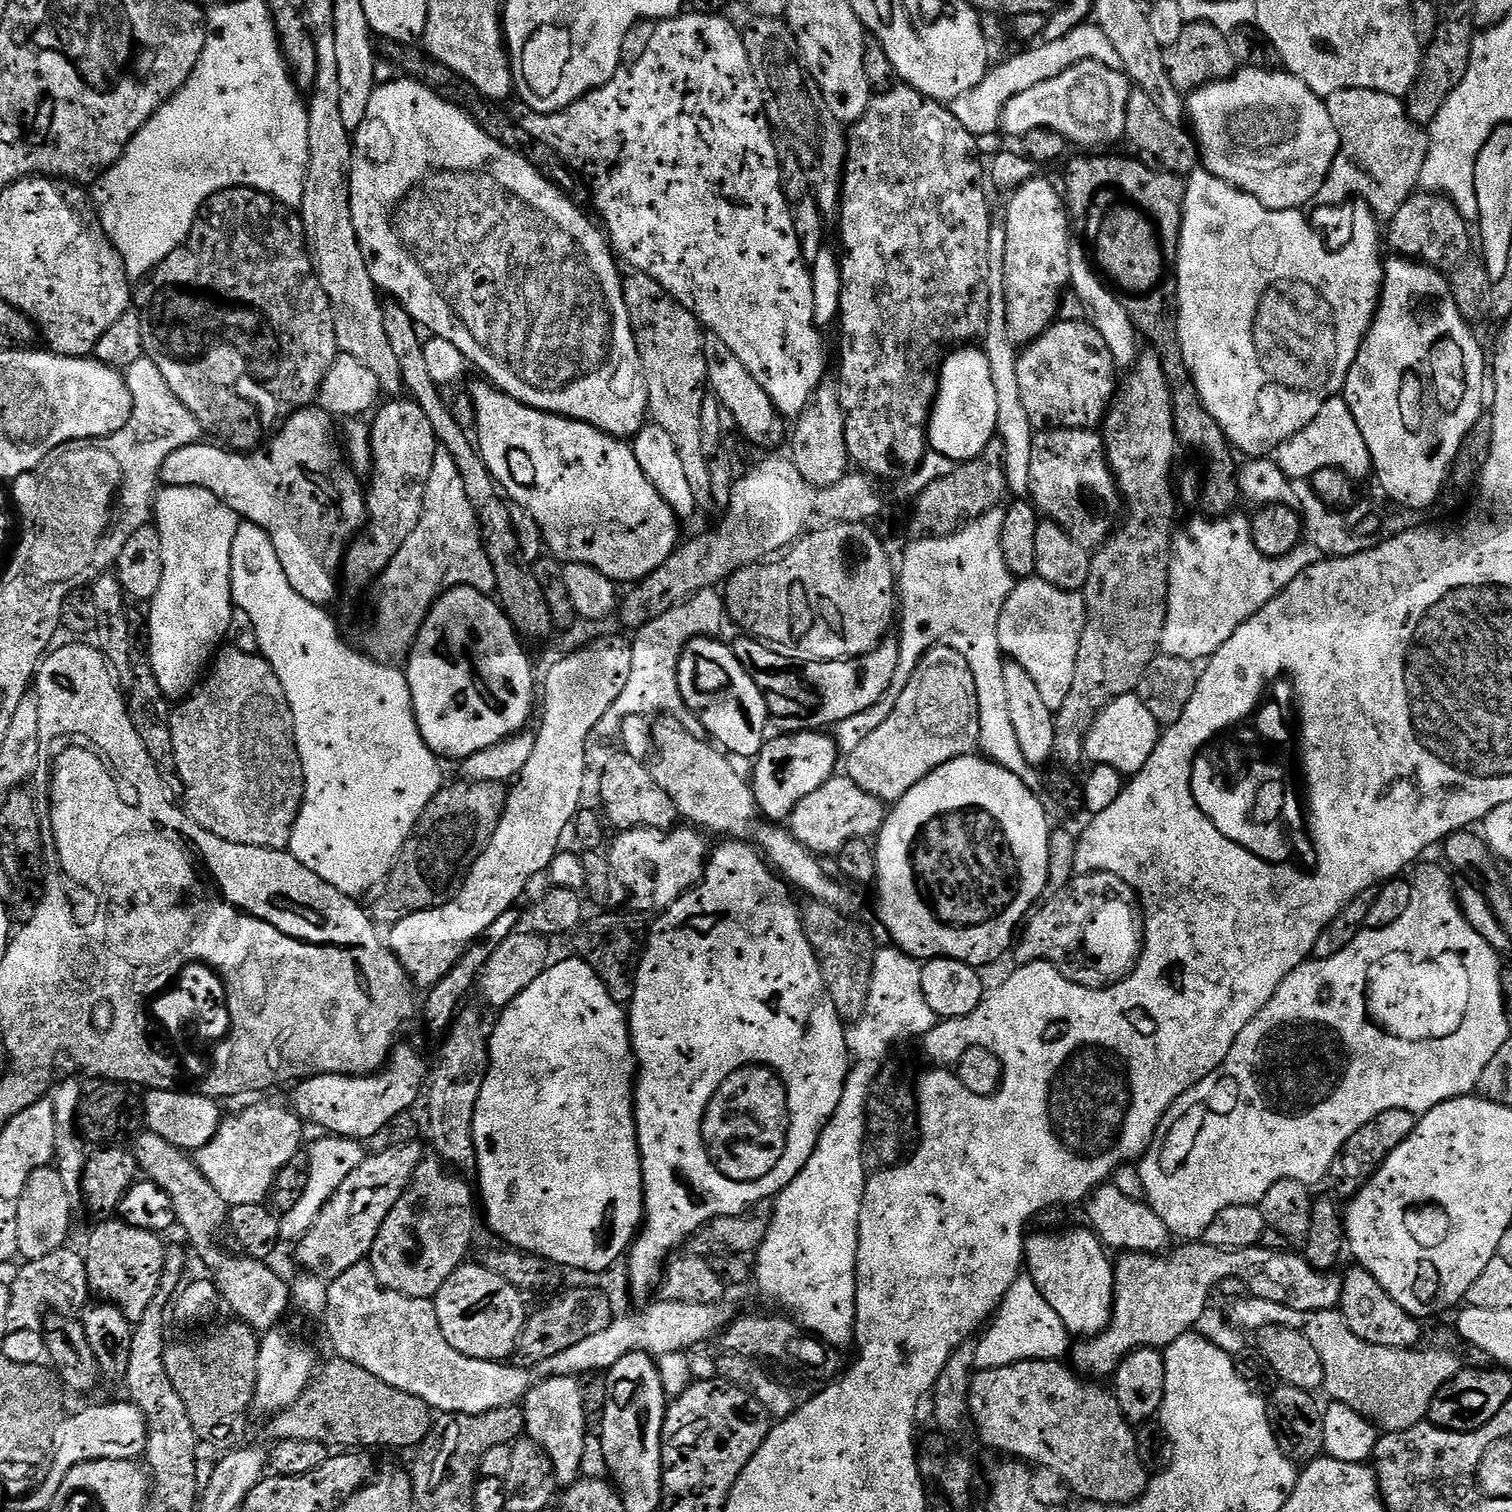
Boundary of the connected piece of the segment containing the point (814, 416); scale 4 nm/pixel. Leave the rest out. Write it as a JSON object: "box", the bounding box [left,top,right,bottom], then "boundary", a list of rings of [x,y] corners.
{"box":[790,383,850,488],"boundary":[[[821,383],[812,396],[812,401],[806,405],[801,416],[795,417],[796,429],[791,429],[790,444],[792,440],[792,465],[810,482],[810,486],[825,488],[834,486],[834,482],[849,475],[850,461],[848,459],[848,446],[846,444],[846,422],[840,401],[840,388],[835,383]]]}

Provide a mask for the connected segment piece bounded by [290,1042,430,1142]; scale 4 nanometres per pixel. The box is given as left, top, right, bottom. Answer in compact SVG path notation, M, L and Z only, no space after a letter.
M400 1042L389 1052L384 1067L380 1071L372 1073L371 1076L335 1076L334 1074L326 1074L325 1076L310 1076L301 1079L293 1087L297 1088L292 1092L290 1107L300 1117L301 1121L307 1122L309 1125L311 1125L310 1123L317 1124L318 1127L324 1128L320 1130L325 1133L334 1136L344 1136L347 1140L367 1142L371 1136L378 1135L383 1128L385 1131L393 1120L399 1120L405 1114L408 1114L408 1111L419 1100L421 1103L422 1093L425 1091L426 1081L429 1076L429 1065L427 1068L420 1061L419 1054L410 1045Z

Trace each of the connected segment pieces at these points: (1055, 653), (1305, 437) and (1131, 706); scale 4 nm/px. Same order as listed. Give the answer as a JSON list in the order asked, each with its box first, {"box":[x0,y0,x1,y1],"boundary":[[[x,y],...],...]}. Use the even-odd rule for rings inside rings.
[{"box":[998,578,1088,713],"boundary":[[[1039,578],[1021,579],[1008,595],[998,618],[1000,651],[1034,678],[1042,699],[1053,713],[1066,702],[1066,694],[1074,686],[1078,642],[1082,642],[1082,630],[1087,622],[1088,609],[1080,592],[1055,588]]]},{"box":[1274,395,1373,482],"boundary":[[[1343,395],[1332,396],[1318,410],[1318,418],[1310,422],[1310,426],[1302,429],[1297,436],[1282,442],[1274,453],[1276,464],[1285,472],[1288,479],[1308,480],[1318,470],[1337,468],[1353,481],[1361,482],[1373,475],[1370,450],[1366,446],[1366,438],[1362,438],[1362,430],[1358,430],[1358,422],[1354,422],[1354,414],[1350,414],[1350,406]]]},{"box":[1084,694,1162,778],"boundary":[[[1139,694],[1118,696],[1101,710],[1092,723],[1092,729],[1084,739],[1084,755],[1089,761],[1093,760],[1093,765],[1105,764],[1131,778],[1142,771],[1146,762],[1150,762],[1150,754],[1154,754],[1161,735],[1162,726],[1154,714],[1146,710],[1146,702],[1142,702]]]}]

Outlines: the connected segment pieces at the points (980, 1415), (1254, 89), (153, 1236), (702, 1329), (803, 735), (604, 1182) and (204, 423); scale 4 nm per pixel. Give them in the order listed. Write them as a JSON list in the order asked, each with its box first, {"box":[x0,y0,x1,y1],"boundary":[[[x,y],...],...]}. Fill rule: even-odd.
[{"box":[968,1360,1150,1506],"boundary":[[[1027,1360],[1026,1362],[1014,1362],[1010,1366],[1002,1366],[1001,1368],[980,1368],[972,1377],[972,1385],[970,1386],[970,1394],[968,1395],[970,1424],[976,1427],[977,1434],[990,1447],[997,1448],[1000,1452],[1005,1452],[1003,1454],[1005,1457],[1019,1458],[1029,1465],[1039,1465],[1039,1467],[1054,1470],[1054,1474],[1061,1475],[1062,1479],[1066,1481],[1069,1488],[1072,1489],[1077,1497],[1085,1496],[1088,1500],[1097,1500],[1098,1503],[1109,1504],[1109,1506],[1132,1504],[1136,1500],[1143,1498],[1144,1492],[1148,1489],[1150,1473],[1144,1467],[1142,1458],[1138,1458],[1136,1433],[1133,1425],[1129,1424],[1128,1419],[1122,1414],[1122,1406],[1118,1406],[1115,1391],[1108,1389],[1107,1392],[1100,1384],[1103,1383],[1082,1378],[1081,1373],[1077,1372],[1075,1368],[1060,1360]]]},{"box":[1186,66,1340,210],"boundary":[[[1244,66],[1230,78],[1215,80],[1212,84],[1204,84],[1187,97],[1186,116],[1190,121],[1191,131],[1194,133],[1194,139],[1200,150],[1203,167],[1207,171],[1213,172],[1219,180],[1224,180],[1226,183],[1235,186],[1235,188],[1242,189],[1246,194],[1258,198],[1258,202],[1262,202],[1262,206],[1273,208],[1274,210],[1290,210],[1291,208],[1300,210],[1305,207],[1303,204],[1309,203],[1311,205],[1315,201],[1318,190],[1322,190],[1324,179],[1330,174],[1332,163],[1340,149],[1340,139],[1336,133],[1334,122],[1330,118],[1330,110],[1325,97],[1314,94],[1314,90],[1310,90],[1310,86],[1306,86],[1306,82],[1302,82],[1302,78],[1298,78],[1290,71],[1272,71],[1271,67],[1249,68]]]},{"box":[82,1218,166,1325],"boundary":[[[109,1218],[95,1226],[88,1236],[88,1249],[82,1252],[91,1291],[100,1295],[97,1297],[101,1301],[117,1304],[128,1321],[136,1325],[150,1310],[150,1302],[154,1302],[160,1289],[166,1244],[157,1233],[140,1230],[119,1218]]]},{"box":[534,1299,734,1378],"boundary":[[[657,1299],[655,1303],[649,1303],[647,1305],[649,1308],[645,1312],[613,1319],[612,1324],[606,1326],[606,1330],[586,1338],[586,1342],[578,1342],[578,1346],[570,1346],[570,1350],[554,1354],[554,1358],[535,1365],[534,1372],[537,1372],[537,1377],[540,1378],[552,1376],[584,1378],[589,1374],[604,1374],[614,1366],[614,1362],[618,1362],[631,1352],[647,1352],[649,1356],[659,1358],[666,1354],[684,1352],[689,1350],[688,1348],[696,1348],[699,1344],[706,1343],[712,1335],[715,1337],[722,1333],[734,1319],[734,1312],[724,1308],[723,1303],[691,1304],[662,1299]]]},{"box":[750,731,837,822],"boundary":[[[823,731],[776,734],[761,750],[760,757],[754,760],[750,772],[752,793],[761,817],[769,822],[787,821],[798,802],[802,802],[806,794],[814,794],[814,790],[818,790],[818,786],[826,783],[837,771],[836,756],[835,739]]]},{"box":[474,958,644,1272],"boundary":[[[571,958],[572,960],[560,960],[549,963],[548,968],[542,974],[538,974],[538,978],[534,978],[534,982],[530,982],[530,986],[526,986],[526,990],[522,990],[522,994],[518,994],[518,998],[514,998],[507,1008],[499,1013],[500,1021],[493,1027],[490,1032],[488,1042],[488,1073],[486,1074],[486,1082],[482,1082],[482,1094],[478,1094],[478,1106],[474,1110],[474,1146],[476,1147],[476,1170],[475,1175],[480,1176],[480,1188],[478,1184],[478,1196],[484,1199],[484,1212],[482,1208],[482,1216],[488,1219],[488,1228],[497,1236],[497,1241],[503,1242],[505,1245],[511,1246],[521,1252],[533,1252],[536,1256],[540,1256],[543,1260],[550,1260],[553,1264],[561,1269],[574,1268],[579,1272],[600,1272],[606,1270],[608,1266],[619,1256],[625,1255],[629,1251],[630,1245],[635,1241],[638,1235],[638,1229],[641,1227],[644,1219],[644,1175],[642,1174],[642,1166],[640,1165],[640,1147],[636,1141],[636,1113],[634,1111],[634,1081],[638,1075],[636,1061],[632,1055],[632,1042],[628,1031],[628,1022],[626,1012],[621,1005],[614,1002],[614,998],[610,998],[610,994],[606,990],[606,986],[602,986],[602,982],[598,978],[598,974],[594,974],[594,970],[585,960],[579,958]]]},{"box":[134,188,338,450],"boundary":[[[223,188],[206,201],[184,243],[179,244],[161,264],[157,264],[155,270],[139,281],[134,292],[134,308],[142,318],[144,355],[152,359],[158,370],[162,370],[162,378],[166,378],[166,384],[174,390],[178,402],[182,402],[182,406],[186,406],[186,410],[200,420],[201,429],[229,440],[232,443],[229,445],[236,450],[259,449],[266,437],[275,433],[289,416],[309,407],[319,397],[322,382],[338,355],[332,303],[326,290],[322,290],[322,282],[312,265],[312,253],[304,238],[304,219],[297,209],[253,188]]]}]

